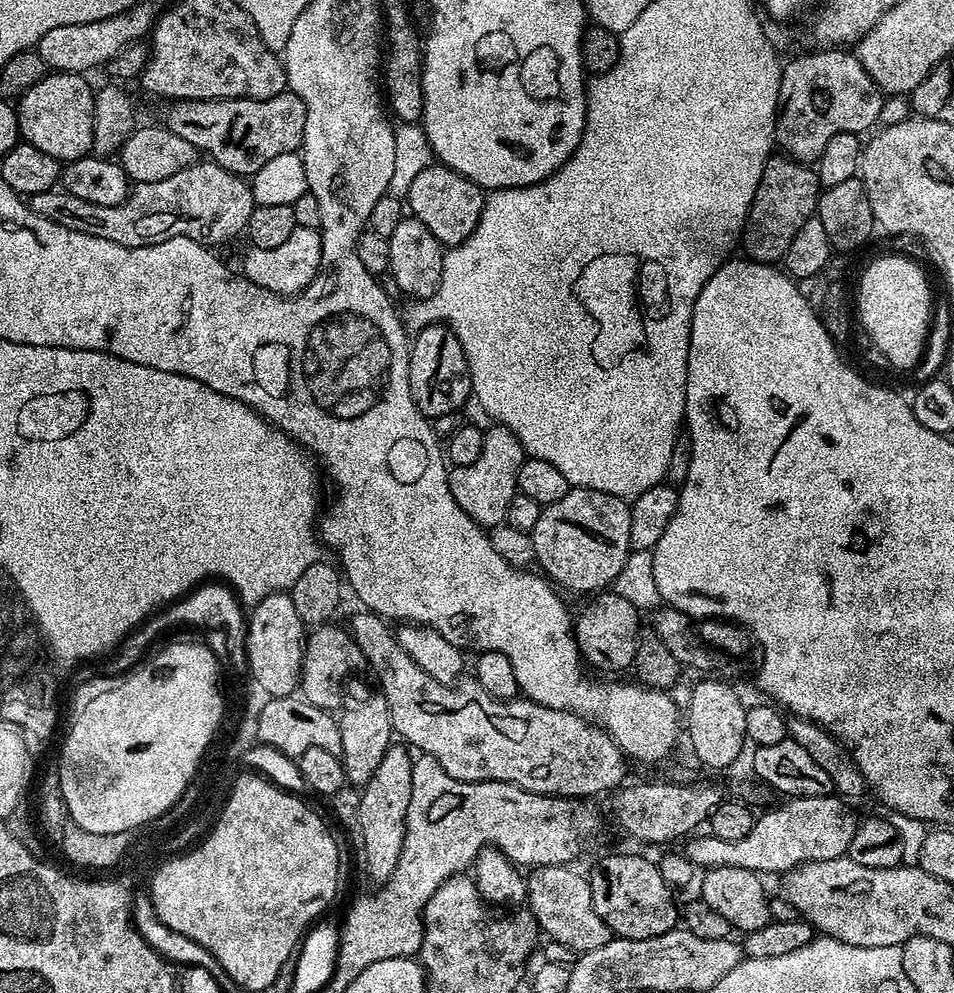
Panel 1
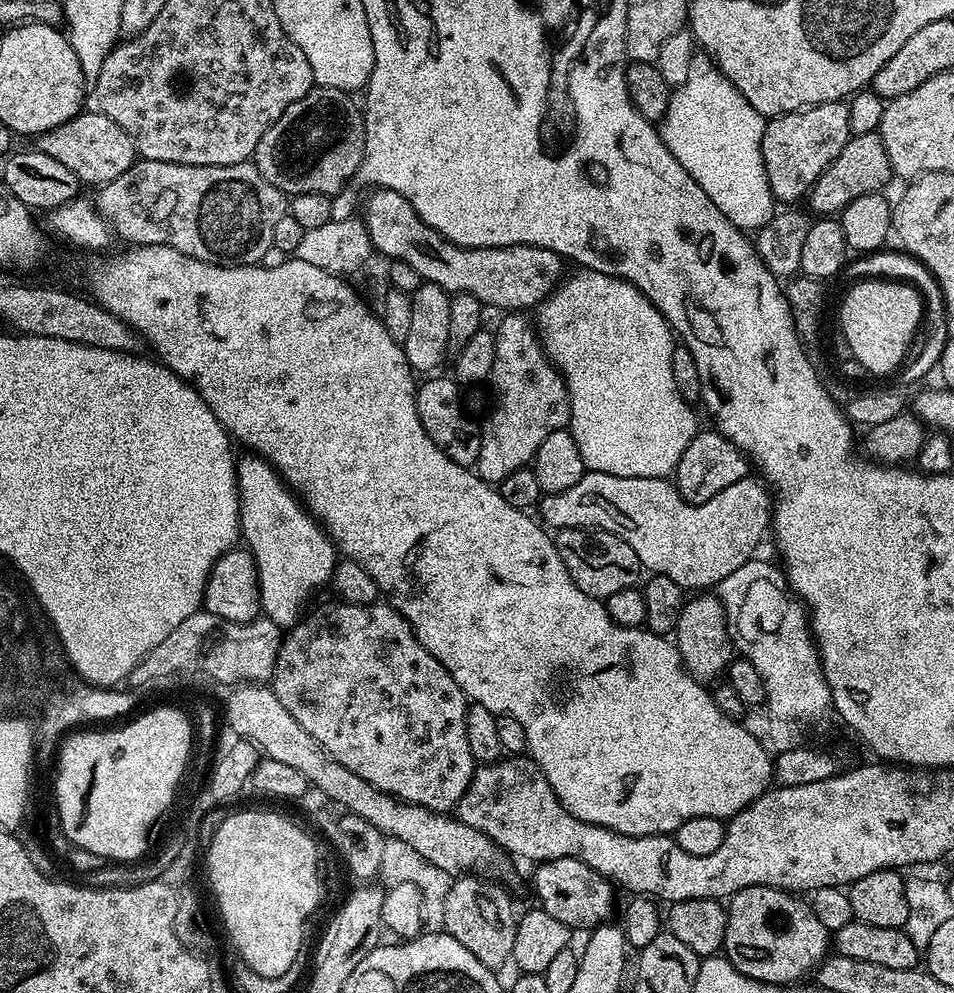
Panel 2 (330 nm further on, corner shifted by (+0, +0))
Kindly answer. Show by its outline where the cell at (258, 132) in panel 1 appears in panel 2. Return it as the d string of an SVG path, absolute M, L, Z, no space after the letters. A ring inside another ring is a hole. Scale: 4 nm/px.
M313 86L302 98L293 105L287 106L282 118L274 122L262 134L262 138L256 144L254 163L256 169L278 190L282 190L289 197L298 194L326 194L333 198L351 182L357 179L360 171L360 163L364 161L364 113L361 105L351 100L349 93L342 88L321 88Z

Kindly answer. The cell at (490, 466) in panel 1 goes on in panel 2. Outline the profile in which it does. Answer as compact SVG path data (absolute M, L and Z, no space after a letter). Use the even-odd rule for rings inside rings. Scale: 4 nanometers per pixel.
M508 314L504 321L501 322L497 328L494 328L494 335L496 337L496 345L494 346L494 366L492 367L492 374L490 377L490 385L492 384L492 392L496 395L496 405L492 408L492 413L488 416L488 421L483 421L480 437L482 438L482 450L478 454L478 462L476 463L475 471L478 473L480 479L487 480L489 484L496 486L500 481L506 478L506 474L514 474L514 470L519 468L527 468L532 463L532 459L536 456L538 446L542 446L542 441L546 439L549 434L554 434L554 430L559 428L568 428L570 424L570 417L572 414L572 401L568 399L568 388L564 385L564 377L556 370L556 365L544 355L544 347L540 344L540 337L534 327L533 321L528 320L527 315L524 314Z

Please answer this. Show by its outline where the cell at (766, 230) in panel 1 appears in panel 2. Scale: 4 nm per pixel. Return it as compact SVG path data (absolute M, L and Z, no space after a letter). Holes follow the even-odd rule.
M835 100L834 102L822 102L815 104L812 108L801 108L798 112L787 112L781 116L771 117L765 123L762 134L762 158L764 159L764 169L766 178L770 182L770 190L781 205L792 206L795 200L800 200L811 193L812 187L818 182L818 178L842 154L842 146L846 146L849 138L848 127L850 118L848 117L848 105L845 101Z

